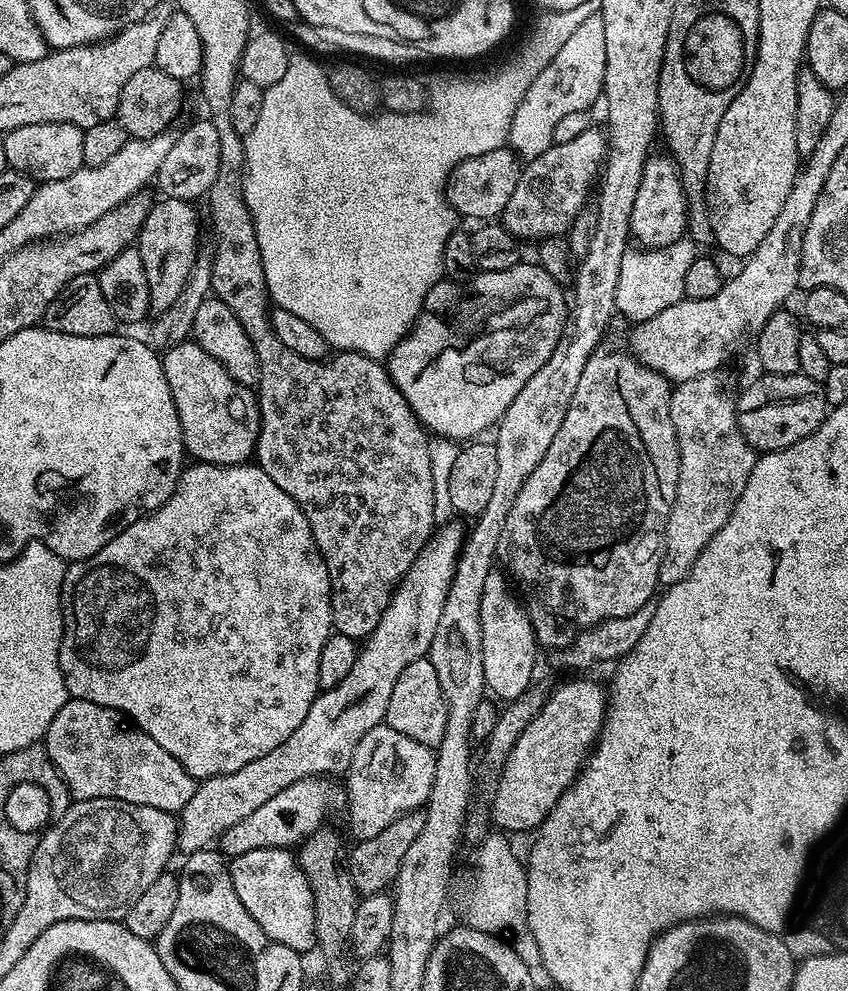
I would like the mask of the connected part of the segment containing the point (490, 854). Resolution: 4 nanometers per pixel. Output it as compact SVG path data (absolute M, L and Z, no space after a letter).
M504 834L492 835L485 835L477 847L480 849L476 852L476 869L472 872L476 885L464 904L463 923L469 928L477 928L501 940L507 940L508 945L518 954L518 958L522 958L522 962L526 962L528 968L539 969L541 962L538 942L534 942L534 934L530 930L526 914L528 873L521 857L520 860L516 857L516 852L508 841L511 839Z

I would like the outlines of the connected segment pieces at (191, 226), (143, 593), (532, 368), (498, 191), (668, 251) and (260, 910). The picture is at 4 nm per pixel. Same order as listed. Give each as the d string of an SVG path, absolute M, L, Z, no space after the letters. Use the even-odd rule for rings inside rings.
M160 198L149 207L146 222L142 222L138 247L142 254L142 266L146 266L146 283L150 285L150 309L159 314L174 306L186 278L194 266L200 240L200 220L191 203L186 200Z
M255 462L247 464L189 463L180 473L180 481L176 483L174 494L170 494L170 498L157 512L141 515L130 526L123 528L113 540L106 542L106 546L102 546L102 550L98 550L98 554L94 554L89 560L77 560L65 567L60 603L64 609L64 637L60 643L60 669L64 675L69 697L73 700L94 702L98 706L106 706L110 710L118 710L123 716L128 717L136 727L142 729L146 734L150 734L150 738L154 738L154 742L158 742L158 746L162 746L162 750L166 750L166 754L174 754L174 758L178 758L178 762L182 762L184 769L195 776L197 781L208 780L212 776L225 776L234 770L242 770L242 766L246 766L246 762L254 762L254 758L262 758L262 754L270 754L270 750L274 750L274 746L282 746L282 742L286 742L286 738L290 738L290 734L294 734L294 730L298 730L298 726L302 726L302 718L306 718L306 714L310 714L310 706L321 691L318 682L318 662L322 658L322 646L326 646L326 638L331 636L334 631L330 574L326 570L326 562L314 542L310 522L306 522L306 514L302 514L298 502L294 502L294 498L290 498L290 494L286 494L286 490L282 490L282 486L277 486L274 478L270 478L270 474L266 474L266 470L262 470Z
M521 262L515 264L513 268L506 270L498 270L497 272L481 272L477 271L471 280L450 280L441 278L433 288L428 291L424 299L424 305L420 308L420 314L416 318L415 324L408 329L408 332L400 339L392 351L386 357L386 367L388 375L391 376L394 386L402 394L402 398L406 398L406 402L410 406L410 410L414 410L417 419L421 425L433 437L443 438L453 442L468 442L479 432L491 429L500 423L500 420L506 414L506 410L510 406L510 402L514 402L514 398L518 398L518 390L522 390L522 386L526 386L526 382L530 382L530 378L534 378L534 374L542 366L542 362L546 362L546 358L550 358L550 354L554 354L554 346L558 346L558 338L562 334L562 326L564 325L564 315L568 312L569 305L566 303L566 292L554 278L550 278L550 274L546 274L546 270L541 268L539 263Z
M507 146L466 158L448 179L448 204L461 217L476 220L472 222L495 221L503 213L506 202L510 202L510 194L514 194L514 186L518 186L521 171L521 157Z
M688 238L674 242L665 248L653 248L651 250L628 250L622 258L622 270L620 271L620 289L616 295L617 313L631 322L649 320L654 314L662 314L666 306L674 306L677 300L685 299L684 287L686 286L686 273L690 270L690 262L698 255L698 248Z
M289 849L249 850L247 854L231 857L228 869L234 890L238 898L242 898L242 906L250 910L250 918L266 930L269 938L301 954L317 947L314 894L310 894L310 882L306 882L306 874L302 874L299 859Z

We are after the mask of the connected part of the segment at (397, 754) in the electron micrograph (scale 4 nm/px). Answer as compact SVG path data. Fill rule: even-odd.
M385 723L370 730L370 734L358 742L358 750L354 750L354 758L346 773L346 817L352 822L355 839L374 838L374 834L382 834L382 830L400 816L423 809L430 798L430 788L434 786L435 769L435 751L422 746L422 742L398 734L398 730Z

